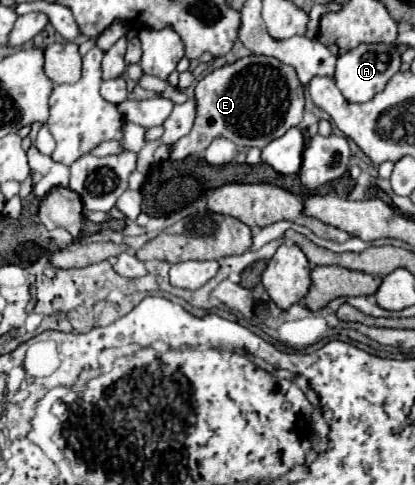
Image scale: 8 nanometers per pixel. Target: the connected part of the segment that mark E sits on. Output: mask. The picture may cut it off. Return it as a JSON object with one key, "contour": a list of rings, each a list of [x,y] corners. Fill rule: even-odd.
{"contour":[[[251,54],[233,64],[209,72],[195,86],[197,118],[187,136],[183,136],[173,152],[171,160],[185,160],[187,156],[203,154],[215,138],[229,138],[245,148],[263,148],[275,138],[283,136],[289,128],[297,126],[303,118],[303,84],[291,66],[281,64],[275,58]],[[261,106],[261,120],[259,120]]]}

